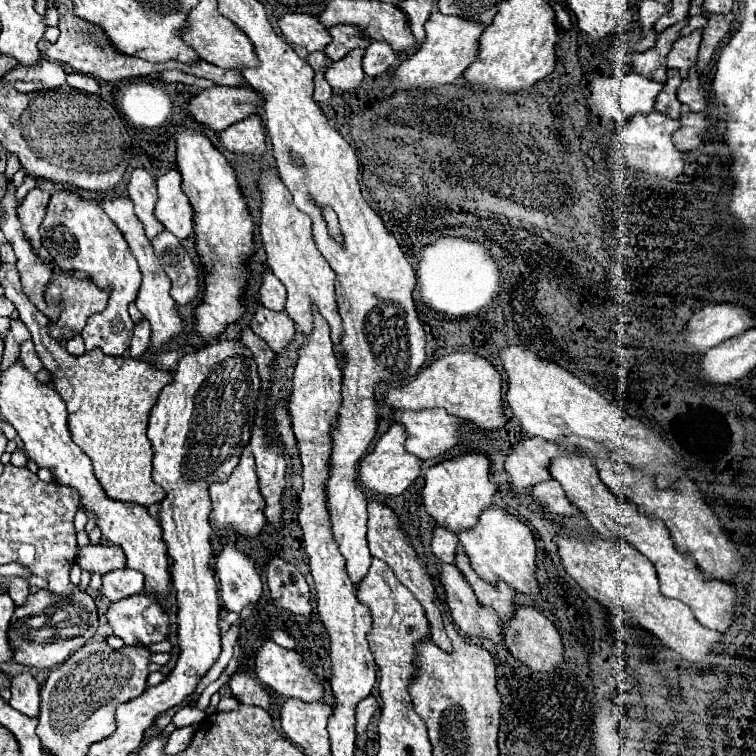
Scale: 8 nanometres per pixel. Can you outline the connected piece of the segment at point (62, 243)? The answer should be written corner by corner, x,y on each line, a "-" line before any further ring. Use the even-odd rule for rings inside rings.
59,190
51,196
45,220
39,230
41,230
43,246
47,248
53,262
61,270
87,274
93,280
93,284
97,284
109,294
107,308
91,316
87,320
87,326
81,332
87,352
91,352
93,348
101,348
109,356
123,356
129,348
133,326
135,326
127,308
135,300
137,290
141,286
139,266
123,234
119,232
119,228
113,224
113,220
105,214
105,210
97,202
79,198
77,194
69,190
-
63,228
69,234
63,234

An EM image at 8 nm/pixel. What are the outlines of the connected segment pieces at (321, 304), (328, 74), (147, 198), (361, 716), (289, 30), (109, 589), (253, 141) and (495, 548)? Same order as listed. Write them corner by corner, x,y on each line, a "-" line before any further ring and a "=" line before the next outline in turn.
265,166
259,172
257,178
257,186
261,192
261,222
259,222
259,232
261,232
261,242
267,254
267,264
273,270
273,274
283,282
283,286
287,288
287,302
285,302
285,312
293,318
293,322
299,326
299,330
303,332
303,336
307,336
311,332
311,304
317,304
317,310
321,312
321,316
329,322
331,328
331,340
335,344
337,350
337,358
339,354
339,336
341,336
341,320
339,314
335,312
335,290
333,290
333,282
335,282
335,274
331,272
331,266
323,260
323,256
319,254
315,242
313,242
313,234
311,234
311,218
305,212
299,212
293,204
291,192
287,190
287,186
281,182
279,172
273,166
=
351,50
345,58
333,62
327,70
325,70
325,78
329,82
331,88
339,88
343,92
353,94
361,80
365,78
363,70
361,70
361,58
363,58
365,50
=
135,168
129,180
129,198
135,204
135,214
145,226
145,234
149,240
157,238
165,228
155,218
155,204
157,204
157,186
155,180
143,170
=
367,696
367,698
363,698
363,700
357,704
357,710
355,710
355,720
357,720
357,724
355,724
355,736
357,736
355,746
357,746
359,750
365,750
365,746
367,746
365,730
367,730
369,718
373,716
373,712
375,712
377,708
379,708
379,704
377,704
377,700
375,700
373,696
=
285,14
283,18
279,18
279,28
289,44
295,44
309,54
325,50
325,46
331,42
329,30
315,16
=
123,568
123,570
113,570
103,574
103,584
101,584
101,594
107,596
111,602
123,600
127,596
139,594
143,590
143,574
=
251,114
247,120
241,120
219,134
221,144
231,152
245,154
265,154
265,130
259,114
=
491,504
481,512
479,522
473,528
459,532
457,536
471,560
473,570
481,578
485,578
491,584
495,584
495,578
503,578
513,590
525,592
529,596
539,594
539,584
535,580
535,538
531,528
525,522
521,522
515,514
497,504

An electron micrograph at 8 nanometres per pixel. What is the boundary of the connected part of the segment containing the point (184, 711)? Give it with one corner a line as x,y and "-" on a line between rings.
183,706
173,716
173,724
175,724
175,728
185,728
185,726
190,726
193,723
203,722
205,718
207,718
207,714
204,711
196,707

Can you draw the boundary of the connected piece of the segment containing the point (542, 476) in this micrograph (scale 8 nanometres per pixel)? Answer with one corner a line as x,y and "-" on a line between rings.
529,436
529,438
521,438
513,448
511,452
507,454
505,458
505,472
509,474
509,482
511,486
517,490
517,492
523,492
527,486
533,486
533,484
539,484
539,482
545,482
551,478
551,474
547,472
547,464
559,456
559,448
543,438
537,438
537,436

